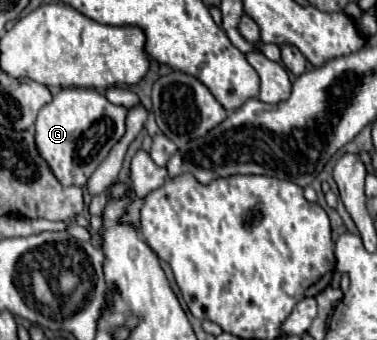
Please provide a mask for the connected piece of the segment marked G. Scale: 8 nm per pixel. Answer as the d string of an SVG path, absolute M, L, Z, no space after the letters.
M81 87L61 89L53 95L53 101L39 111L35 141L41 157L49 163L51 171L63 185L83 187L89 181L109 151L123 139L127 111L127 107L113 105L95 89Z

